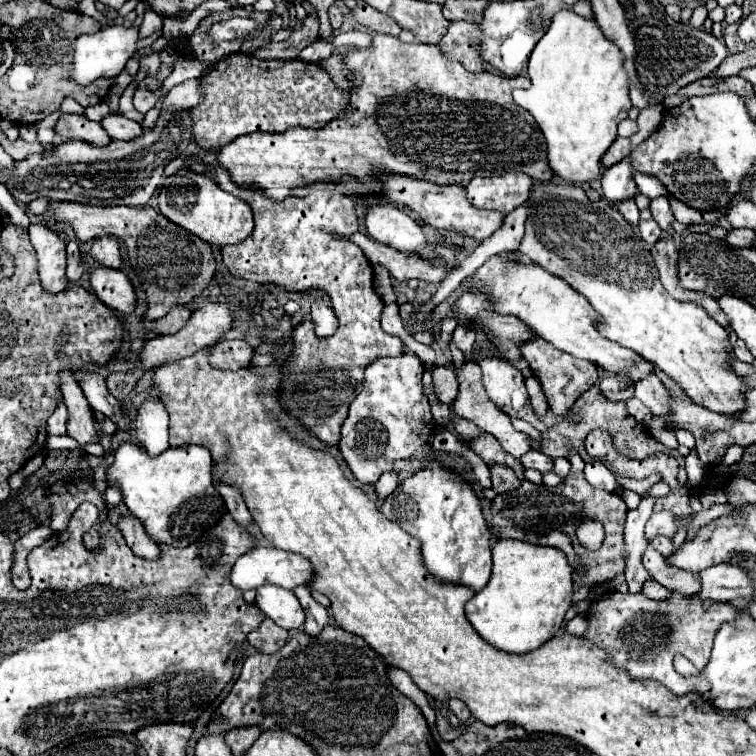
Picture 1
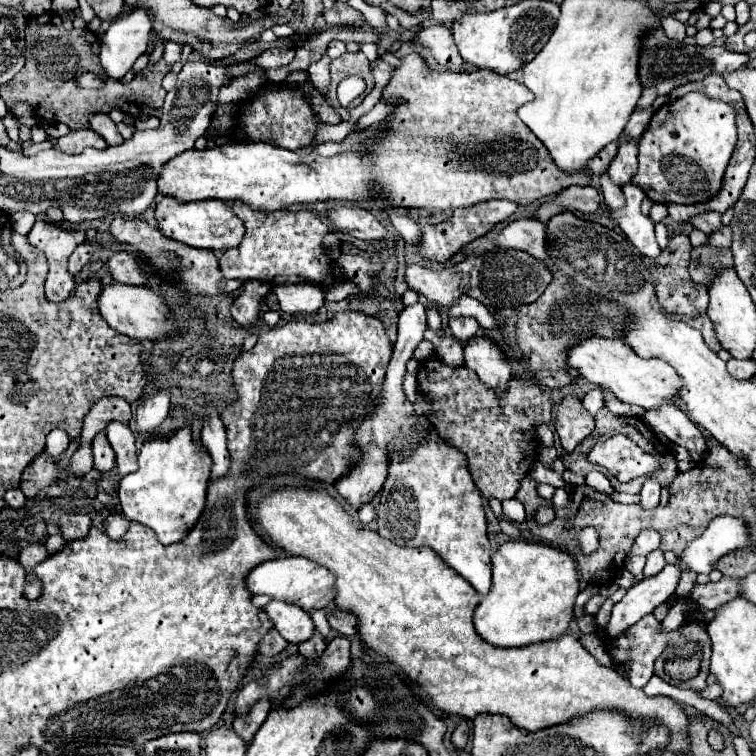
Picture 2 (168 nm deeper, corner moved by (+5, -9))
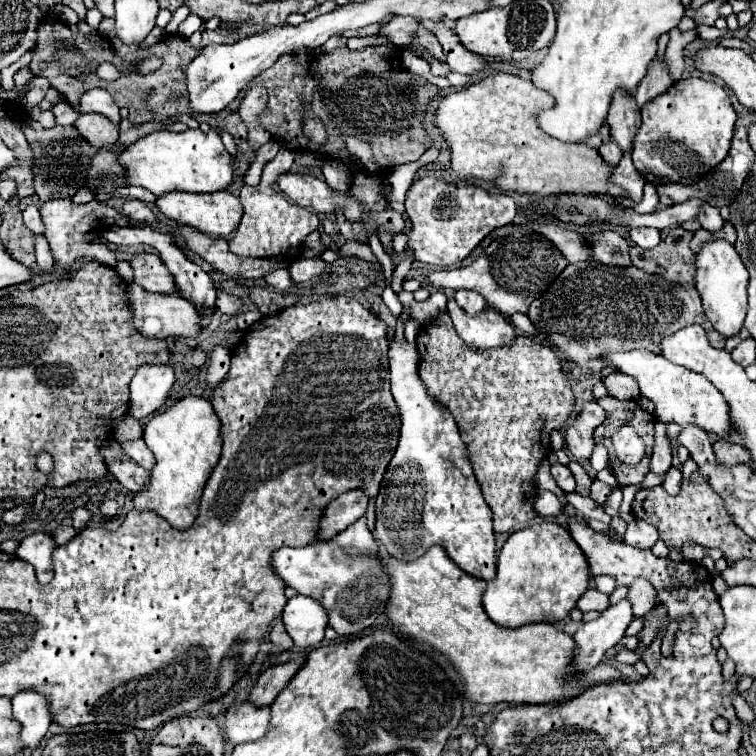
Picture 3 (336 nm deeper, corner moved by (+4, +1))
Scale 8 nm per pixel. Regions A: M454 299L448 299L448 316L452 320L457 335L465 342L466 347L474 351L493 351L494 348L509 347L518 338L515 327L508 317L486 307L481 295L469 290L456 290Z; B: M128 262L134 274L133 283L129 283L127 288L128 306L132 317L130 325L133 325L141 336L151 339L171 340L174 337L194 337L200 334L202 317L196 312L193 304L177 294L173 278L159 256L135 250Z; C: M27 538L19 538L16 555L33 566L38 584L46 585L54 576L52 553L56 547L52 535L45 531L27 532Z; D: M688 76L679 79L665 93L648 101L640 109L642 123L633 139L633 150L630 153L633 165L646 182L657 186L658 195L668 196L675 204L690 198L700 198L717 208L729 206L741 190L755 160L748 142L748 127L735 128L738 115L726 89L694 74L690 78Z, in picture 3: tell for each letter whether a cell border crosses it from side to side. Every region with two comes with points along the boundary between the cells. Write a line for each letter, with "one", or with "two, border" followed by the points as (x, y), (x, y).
A: two, border (454, 299), (457, 305), (469, 315), (477, 315), (487, 308)
B: two, border (133, 283), (137, 283), (148, 291), (156, 293), (176, 293)
C: one
D: two, border (736, 129), (726, 156), (696, 182), (683, 185), (662, 181), (657, 186)

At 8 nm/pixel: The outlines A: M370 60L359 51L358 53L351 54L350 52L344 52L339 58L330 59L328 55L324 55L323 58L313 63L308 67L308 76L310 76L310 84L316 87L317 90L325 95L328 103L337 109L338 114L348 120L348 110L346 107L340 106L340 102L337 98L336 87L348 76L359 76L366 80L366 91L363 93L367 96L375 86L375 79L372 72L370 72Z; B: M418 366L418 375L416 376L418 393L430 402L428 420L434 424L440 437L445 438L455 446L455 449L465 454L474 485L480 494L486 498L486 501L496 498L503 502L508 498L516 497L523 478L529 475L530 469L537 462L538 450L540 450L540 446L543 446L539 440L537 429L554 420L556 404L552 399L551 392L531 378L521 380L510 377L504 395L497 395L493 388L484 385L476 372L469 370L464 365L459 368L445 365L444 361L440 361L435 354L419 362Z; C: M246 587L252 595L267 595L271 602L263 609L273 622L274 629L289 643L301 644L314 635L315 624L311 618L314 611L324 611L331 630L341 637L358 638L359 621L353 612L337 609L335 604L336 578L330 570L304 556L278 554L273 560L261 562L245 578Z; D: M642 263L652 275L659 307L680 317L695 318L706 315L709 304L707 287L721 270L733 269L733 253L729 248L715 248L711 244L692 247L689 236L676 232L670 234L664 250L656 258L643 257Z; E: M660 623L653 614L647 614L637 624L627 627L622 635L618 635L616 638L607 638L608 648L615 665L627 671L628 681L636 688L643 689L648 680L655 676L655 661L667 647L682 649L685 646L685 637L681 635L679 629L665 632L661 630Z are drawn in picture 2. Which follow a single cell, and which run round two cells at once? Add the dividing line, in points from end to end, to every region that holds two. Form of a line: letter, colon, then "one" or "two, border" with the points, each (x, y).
A: two, border (331, 59), (330, 82), (326, 95)
B: one
C: two, border (272, 599), (298, 605), (311, 614)
D: two, border (693, 247), (690, 250), (687, 272), (694, 282), (706, 287)
E: one

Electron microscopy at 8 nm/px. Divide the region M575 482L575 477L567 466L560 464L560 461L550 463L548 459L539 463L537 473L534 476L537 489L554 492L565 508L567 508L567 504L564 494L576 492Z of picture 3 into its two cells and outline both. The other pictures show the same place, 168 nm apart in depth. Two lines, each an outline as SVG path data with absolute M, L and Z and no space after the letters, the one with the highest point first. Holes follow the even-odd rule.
M545 459L539 463L537 473L534 476L534 483L537 489L554 492L558 496L561 505L567 508L565 493L559 489L559 486L550 473L550 461Z
M560 461L550 463L550 473L553 475L553 479L559 486L559 489L564 493L576 492L575 490L575 477L567 466L560 464Z

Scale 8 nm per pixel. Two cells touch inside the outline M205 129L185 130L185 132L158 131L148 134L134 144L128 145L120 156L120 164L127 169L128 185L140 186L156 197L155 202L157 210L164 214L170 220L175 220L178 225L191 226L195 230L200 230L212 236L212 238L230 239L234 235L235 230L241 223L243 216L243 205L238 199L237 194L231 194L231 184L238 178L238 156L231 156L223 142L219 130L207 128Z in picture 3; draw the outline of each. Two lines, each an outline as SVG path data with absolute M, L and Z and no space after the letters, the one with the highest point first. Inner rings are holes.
M204 130L158 131L128 145L120 156L120 164L127 169L128 185L140 186L156 197L173 191L212 194L231 190L235 175L238 178L238 156L225 150L219 130Z
M221 190L212 194L199 194L173 191L158 196L155 204L157 210L170 220L175 220L178 225L191 226L212 238L230 239L241 223L244 213L241 201L237 194L231 194L232 192L233 190Z

